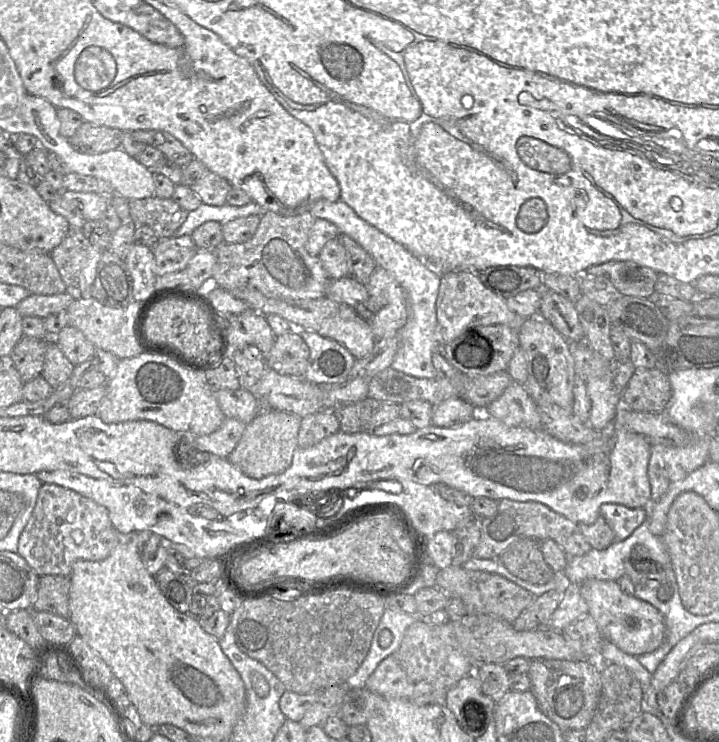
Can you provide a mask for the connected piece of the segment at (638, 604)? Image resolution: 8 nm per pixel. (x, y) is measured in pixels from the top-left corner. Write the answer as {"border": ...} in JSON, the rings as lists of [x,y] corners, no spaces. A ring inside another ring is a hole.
{"border":[[[590,580],[581,584],[581,594],[588,605],[588,614],[597,623],[605,641],[613,643],[623,652],[638,657],[655,651],[664,641],[665,619],[648,602],[624,593],[615,580]]]}

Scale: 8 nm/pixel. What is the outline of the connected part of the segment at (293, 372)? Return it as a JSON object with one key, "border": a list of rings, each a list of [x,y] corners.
{"border":[[[299,330],[276,336],[266,358],[267,369],[295,378],[303,378],[309,360],[309,348]]]}

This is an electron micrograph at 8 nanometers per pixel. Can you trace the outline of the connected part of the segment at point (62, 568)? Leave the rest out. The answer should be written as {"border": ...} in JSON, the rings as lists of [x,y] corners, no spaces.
{"border":[[[43,483],[35,508],[23,529],[17,554],[39,575],[70,577],[77,560],[101,561],[109,556],[122,537],[112,525],[108,510],[92,499],[59,486]]]}

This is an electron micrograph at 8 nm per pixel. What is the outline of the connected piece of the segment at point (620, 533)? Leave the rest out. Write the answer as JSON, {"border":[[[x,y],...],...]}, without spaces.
{"border":[[[604,503],[600,515],[605,519],[615,535],[621,541],[629,537],[648,517],[648,507],[629,508],[616,503]]]}

